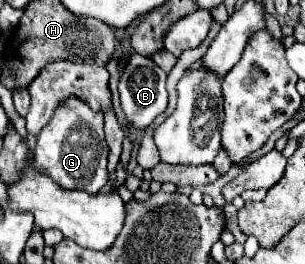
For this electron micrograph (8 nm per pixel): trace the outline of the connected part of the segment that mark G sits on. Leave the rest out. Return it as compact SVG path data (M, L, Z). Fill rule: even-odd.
M70 96L68 100L64 100L64 104L60 104L52 120L44 126L44 130L38 136L38 144L34 148L36 168L38 170L42 168L42 172L48 174L62 188L68 188L68 190L80 188L90 194L98 194L98 190L108 182L108 170L106 170L108 146L104 144L102 126L104 126L102 114L92 112L88 104L84 104L76 96ZM68 130L72 132L66 140Z

